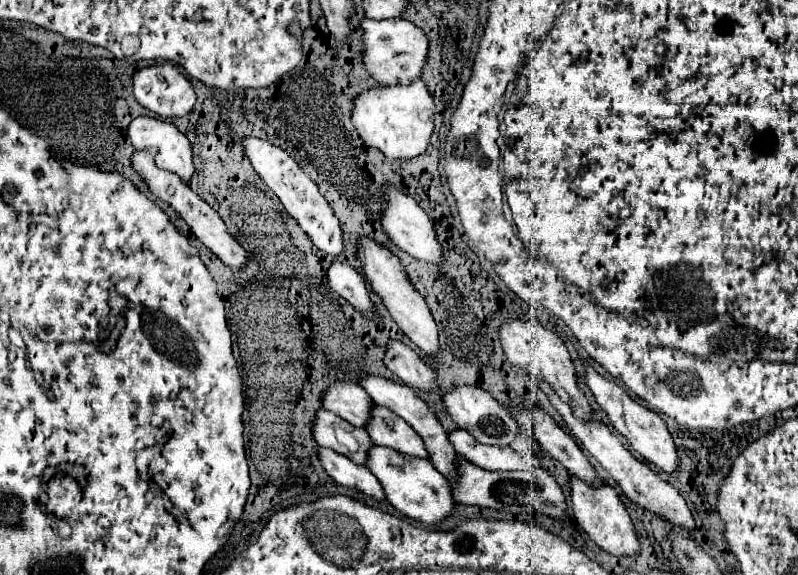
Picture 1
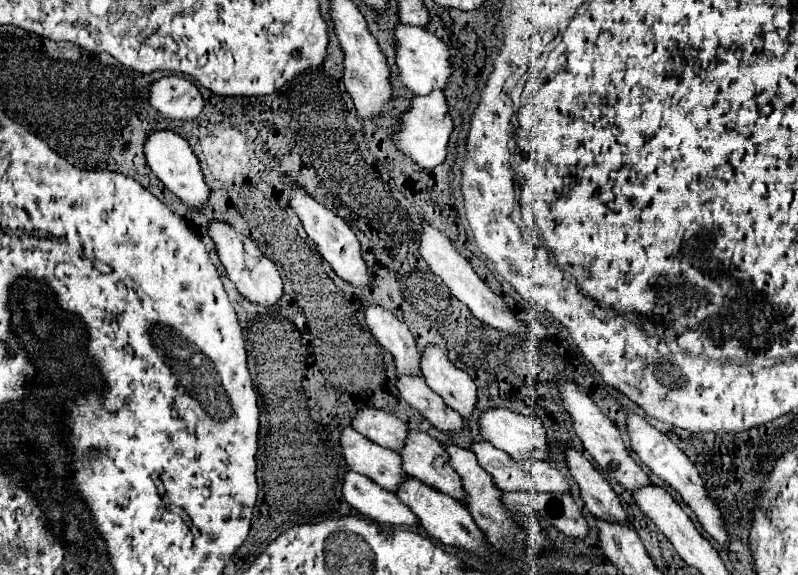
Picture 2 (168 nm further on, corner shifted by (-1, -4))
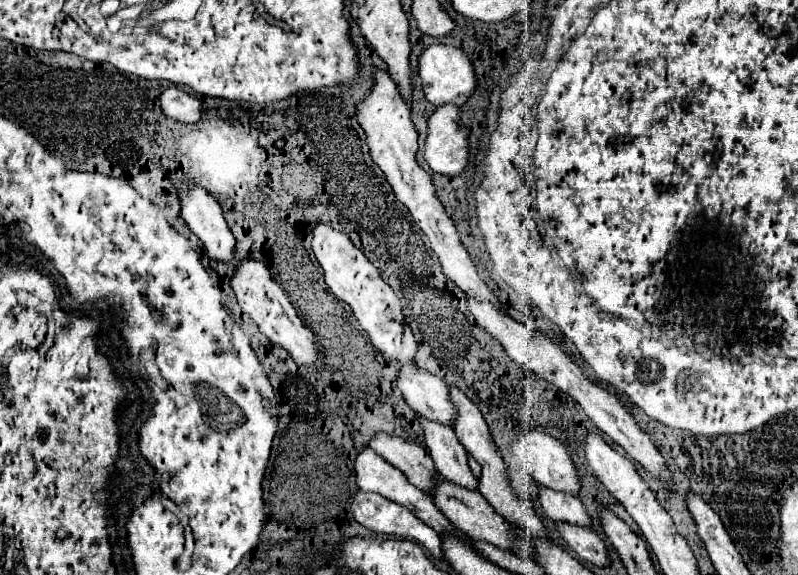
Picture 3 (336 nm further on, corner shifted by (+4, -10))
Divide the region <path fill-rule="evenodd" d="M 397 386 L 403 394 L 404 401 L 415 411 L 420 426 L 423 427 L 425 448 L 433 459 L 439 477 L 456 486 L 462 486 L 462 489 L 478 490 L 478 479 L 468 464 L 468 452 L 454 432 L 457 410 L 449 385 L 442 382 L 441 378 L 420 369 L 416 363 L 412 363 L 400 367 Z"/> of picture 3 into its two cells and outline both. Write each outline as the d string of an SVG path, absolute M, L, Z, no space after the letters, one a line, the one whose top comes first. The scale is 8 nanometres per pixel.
M416 363L402 366L398 373L397 386L403 394L404 401L415 411L417 416L422 416L426 421L438 422L438 425L450 426L454 429L456 425L456 403L452 401L452 395L448 384L442 382L441 378L420 369Z
M417 416L423 427L425 445L433 459L439 477L445 478L462 489L478 490L478 479L468 464L468 452L450 426L438 425L438 422L426 421Z

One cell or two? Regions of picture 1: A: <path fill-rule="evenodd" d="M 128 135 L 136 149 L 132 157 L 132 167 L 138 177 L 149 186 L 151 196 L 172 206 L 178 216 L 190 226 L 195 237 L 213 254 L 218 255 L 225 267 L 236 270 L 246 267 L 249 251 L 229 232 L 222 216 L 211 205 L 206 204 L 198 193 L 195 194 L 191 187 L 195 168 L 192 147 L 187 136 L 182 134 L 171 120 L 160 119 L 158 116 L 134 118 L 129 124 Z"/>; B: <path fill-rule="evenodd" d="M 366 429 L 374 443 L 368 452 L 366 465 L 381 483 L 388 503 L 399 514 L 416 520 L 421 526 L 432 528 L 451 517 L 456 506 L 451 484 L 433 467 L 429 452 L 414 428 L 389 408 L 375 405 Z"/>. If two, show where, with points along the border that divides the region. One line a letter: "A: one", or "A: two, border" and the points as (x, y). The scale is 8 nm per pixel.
A: two, border (136, 150), (151, 148), (155, 152), (153, 159), (158, 167), (172, 171), (190, 185)
B: two, border (374, 445), (392, 447), (402, 453), (429, 459)

